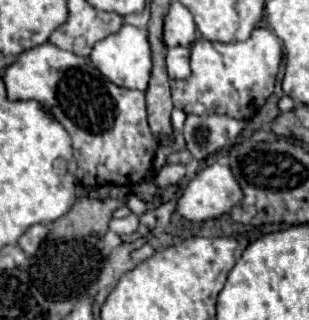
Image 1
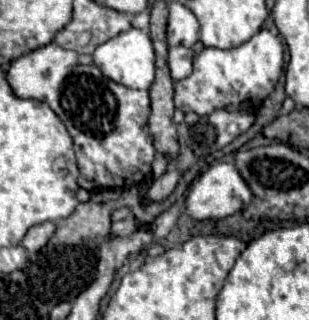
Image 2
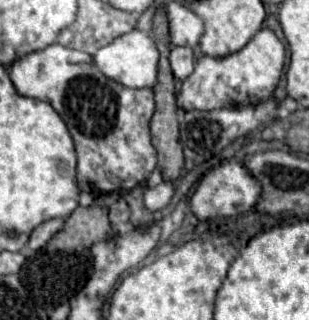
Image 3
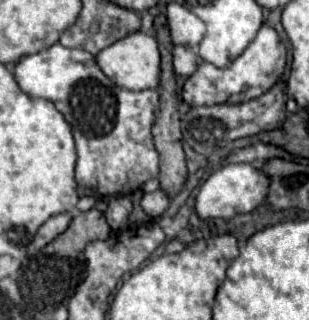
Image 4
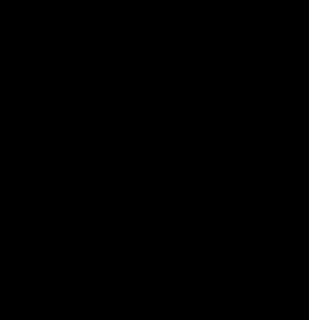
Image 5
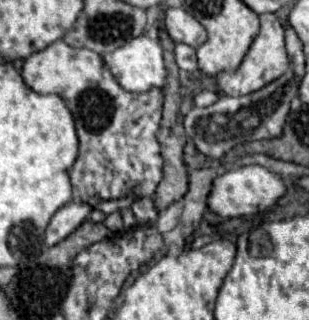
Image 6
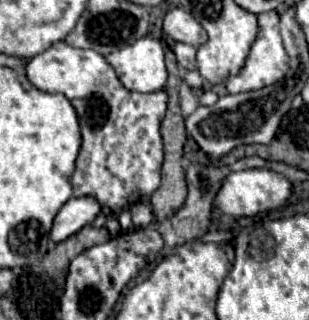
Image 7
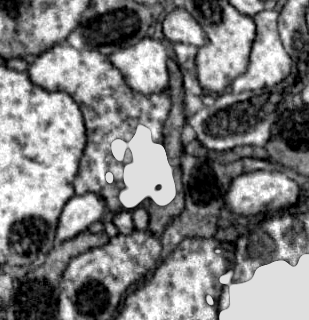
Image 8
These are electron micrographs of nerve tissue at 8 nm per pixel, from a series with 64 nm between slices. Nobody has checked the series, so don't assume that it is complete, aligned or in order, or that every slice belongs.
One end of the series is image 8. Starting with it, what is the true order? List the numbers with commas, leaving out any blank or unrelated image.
8, 7, 6, 4, 3, 2, 1

